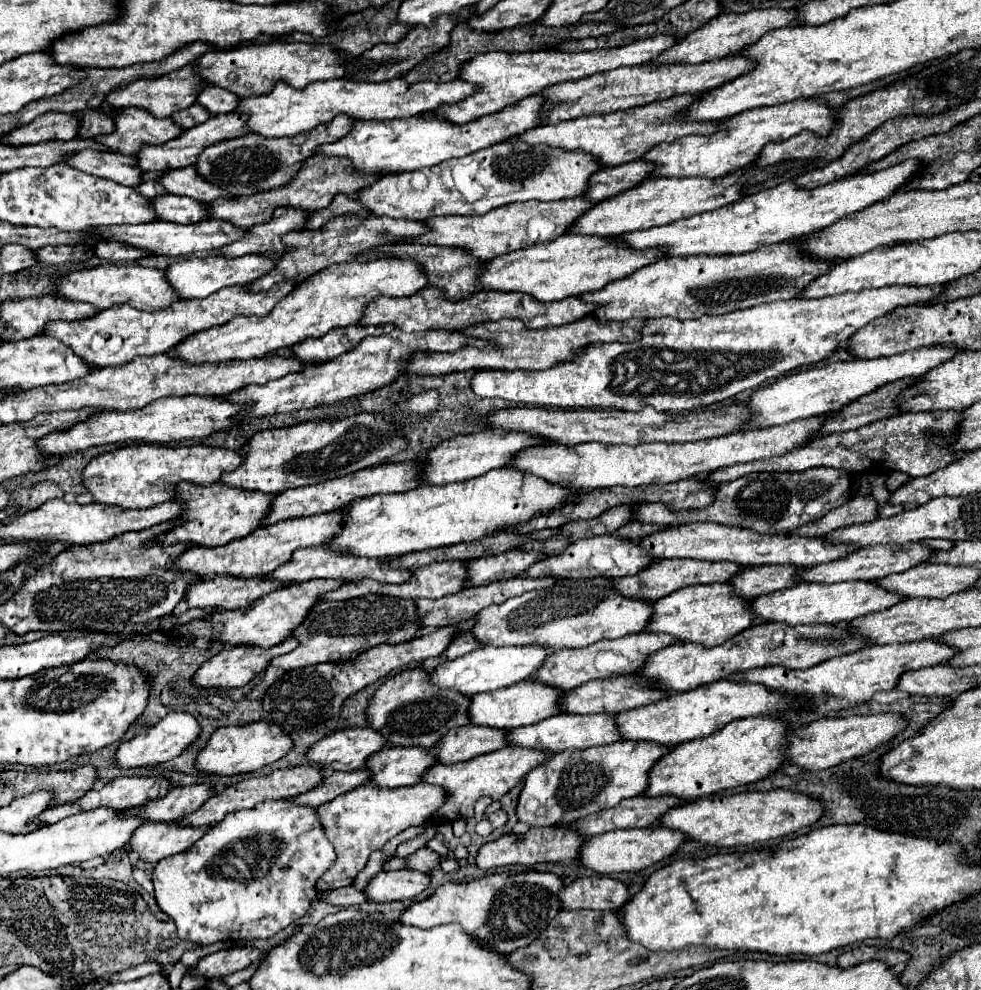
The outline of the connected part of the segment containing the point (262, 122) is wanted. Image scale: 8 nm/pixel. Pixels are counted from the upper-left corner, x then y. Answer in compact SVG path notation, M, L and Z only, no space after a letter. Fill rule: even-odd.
M347 78L339 80L323 80L315 82L303 90L295 90L287 82L275 82L269 94L251 96L239 100L237 114L247 116L245 126L251 134L259 134L265 138L277 136L295 136L299 132L309 132L321 122L333 120L337 114L347 114L353 120L393 120L393 118L409 118L423 114L427 110L435 110L443 102L459 102L473 94L475 86L465 80L455 80L447 84L437 82L417 82L407 84L403 78L387 80L387 82L351 82Z

